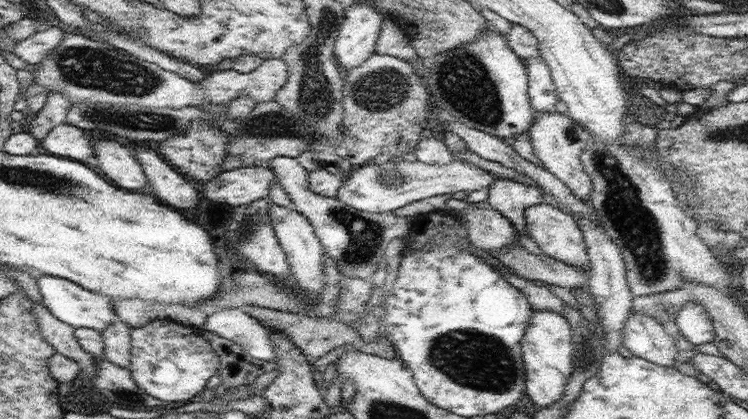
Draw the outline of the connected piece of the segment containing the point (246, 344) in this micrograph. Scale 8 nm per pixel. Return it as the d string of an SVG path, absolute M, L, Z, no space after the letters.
M238 307L211 314L201 330L233 340L253 358L276 363L276 369L280 364L269 337L270 330Z

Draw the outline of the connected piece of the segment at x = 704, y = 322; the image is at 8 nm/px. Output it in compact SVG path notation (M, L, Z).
M688 302L680 309L675 323L679 332L692 344L706 344L713 342L715 326L713 318L705 306L696 302Z

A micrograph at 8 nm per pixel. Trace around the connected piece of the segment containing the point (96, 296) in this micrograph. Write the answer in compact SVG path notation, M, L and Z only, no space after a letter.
M36 275L43 304L62 322L74 328L93 328L102 332L116 318L113 301L106 295L88 291L70 280L49 275Z

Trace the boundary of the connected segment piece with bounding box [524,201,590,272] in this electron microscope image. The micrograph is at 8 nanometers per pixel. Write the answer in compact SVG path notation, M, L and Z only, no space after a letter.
M546 202L532 206L524 212L526 217L526 231L536 244L546 253L547 256L560 260L568 266L583 268L589 272L590 264L587 256L587 246L583 240L583 234L579 228L578 222L559 208L554 208Z

